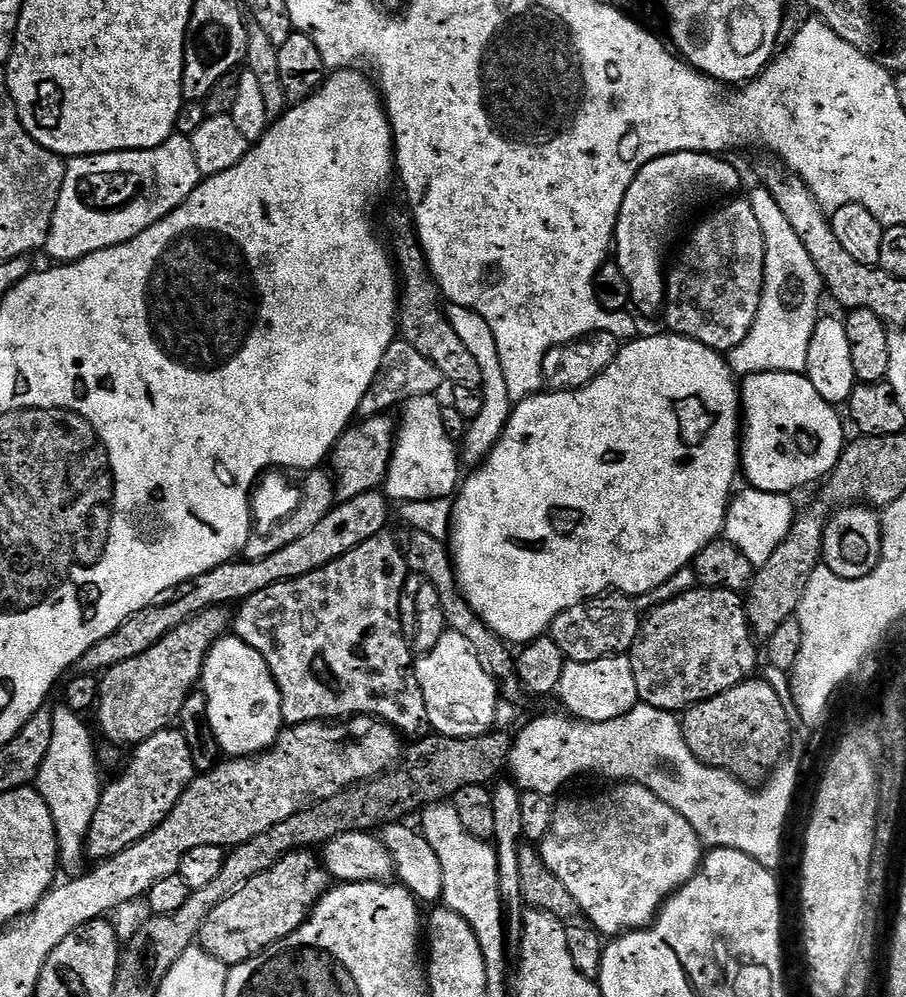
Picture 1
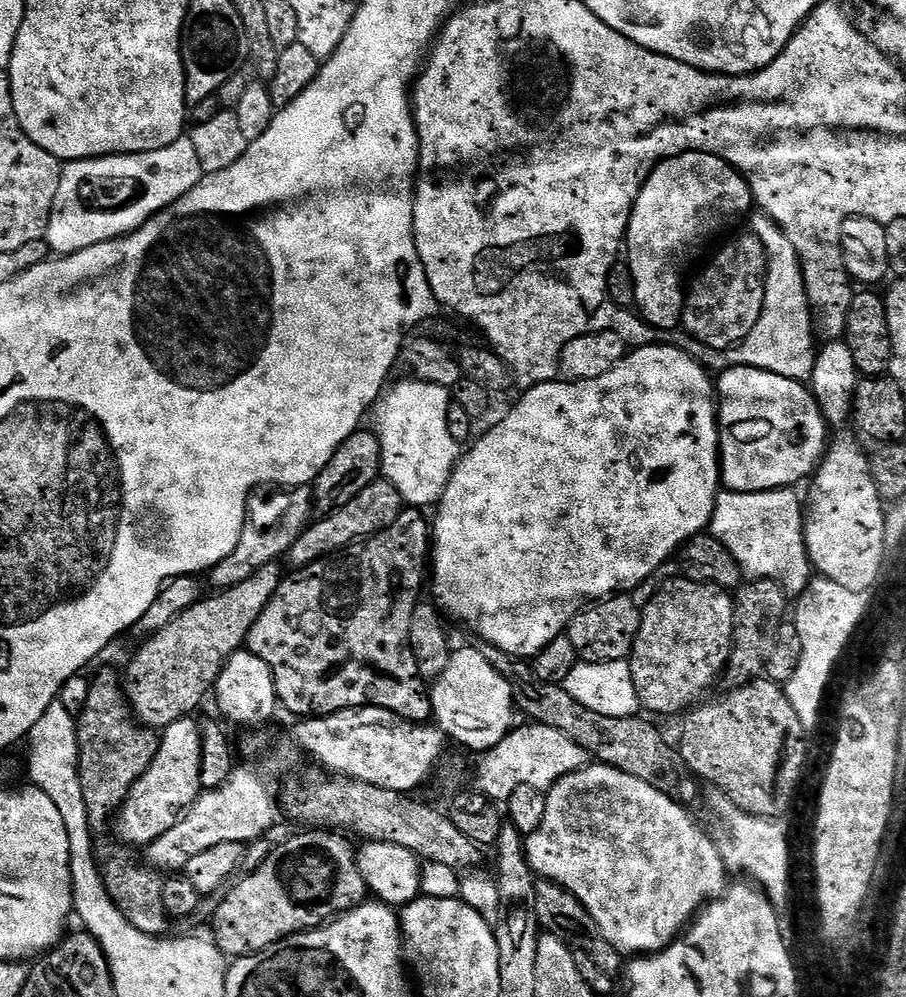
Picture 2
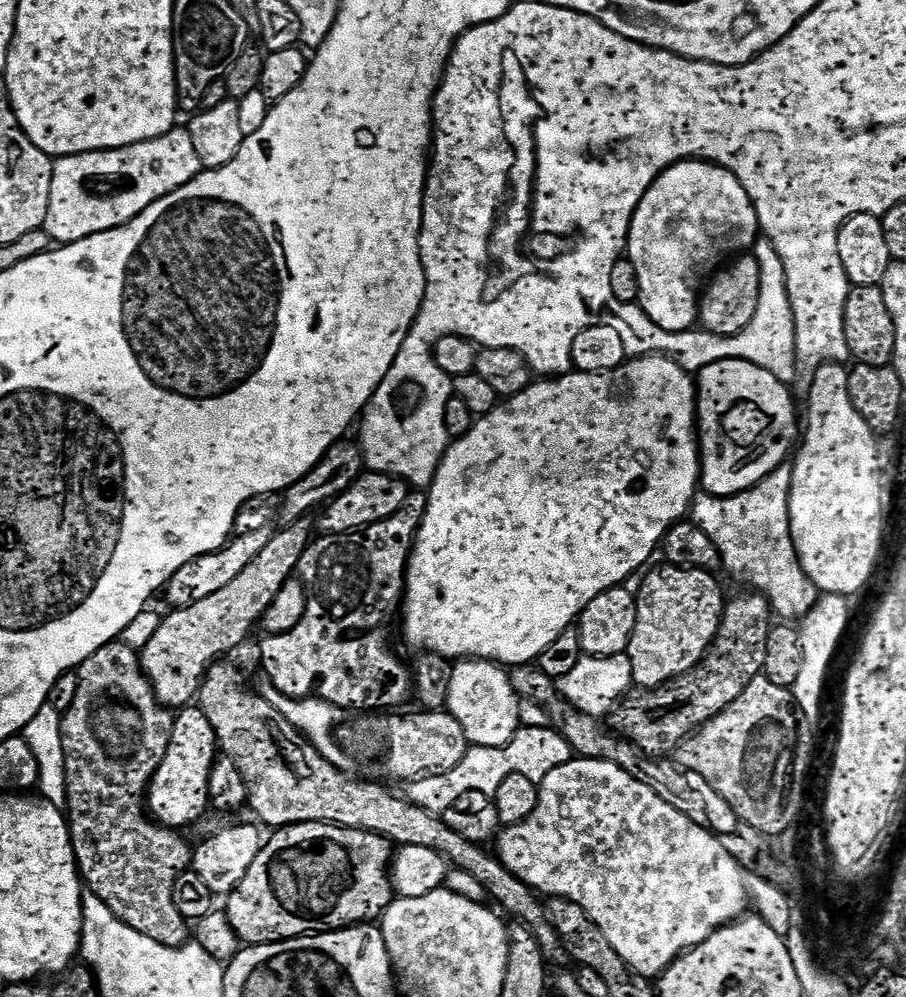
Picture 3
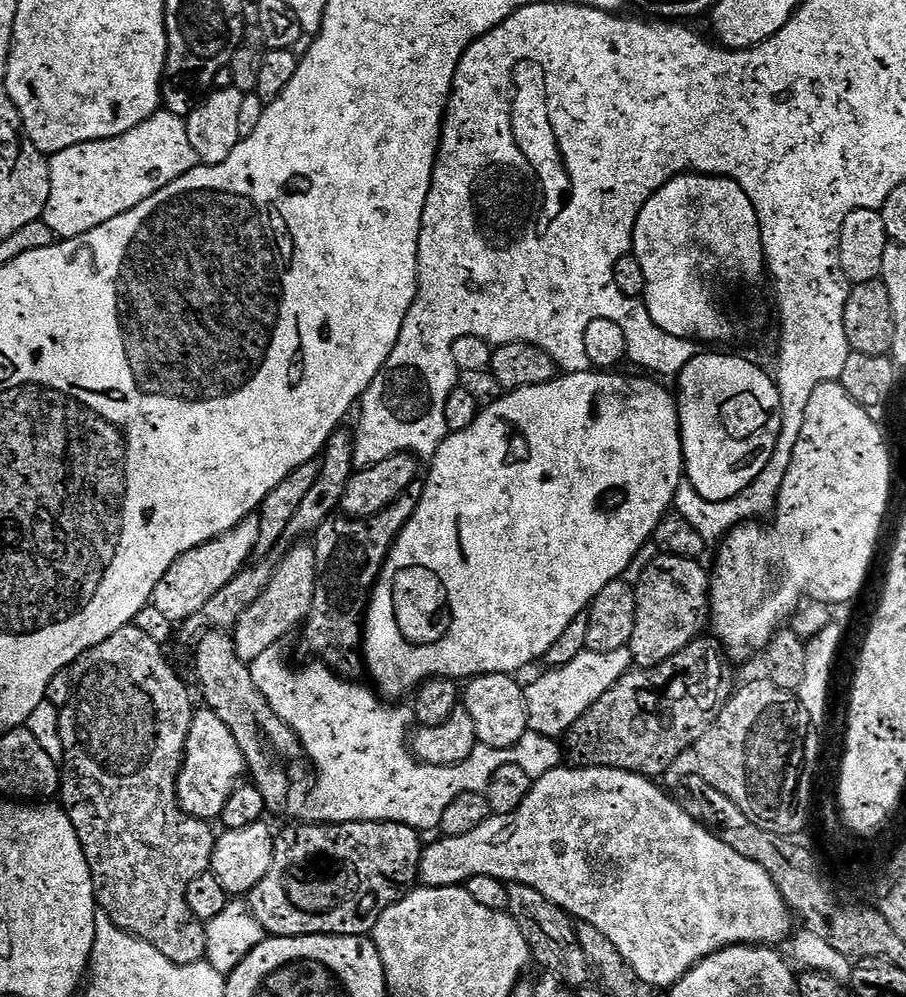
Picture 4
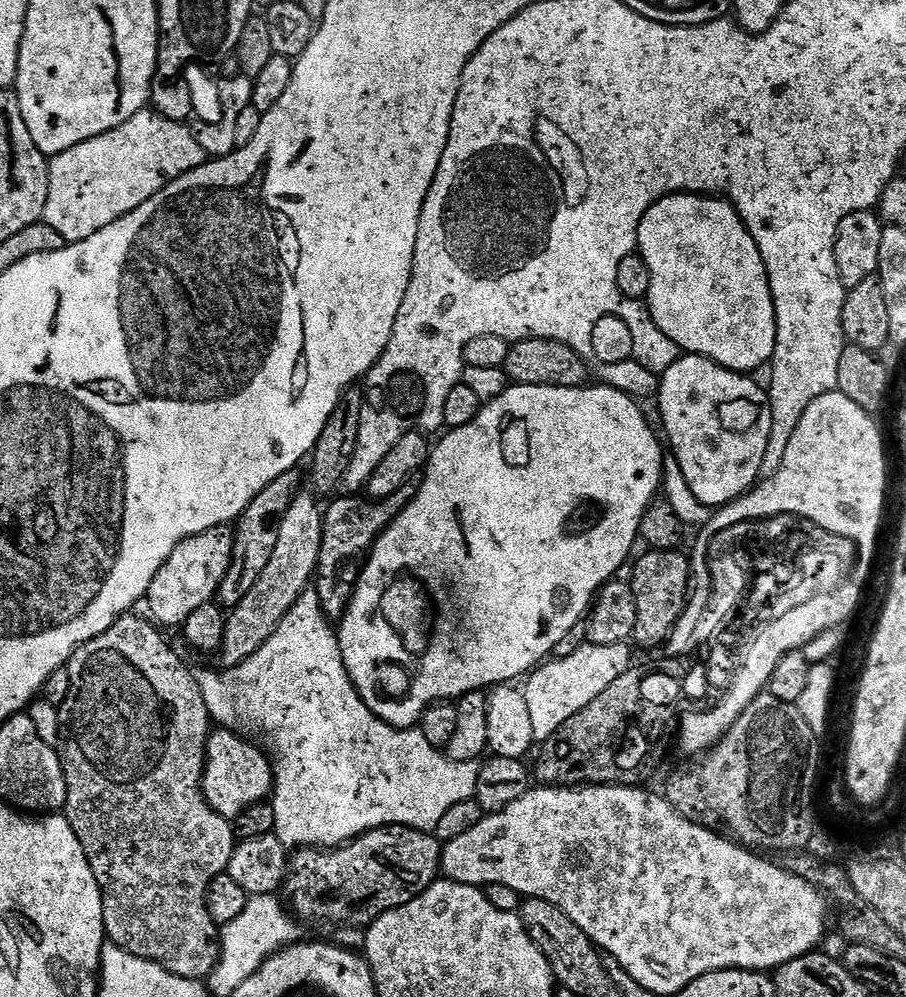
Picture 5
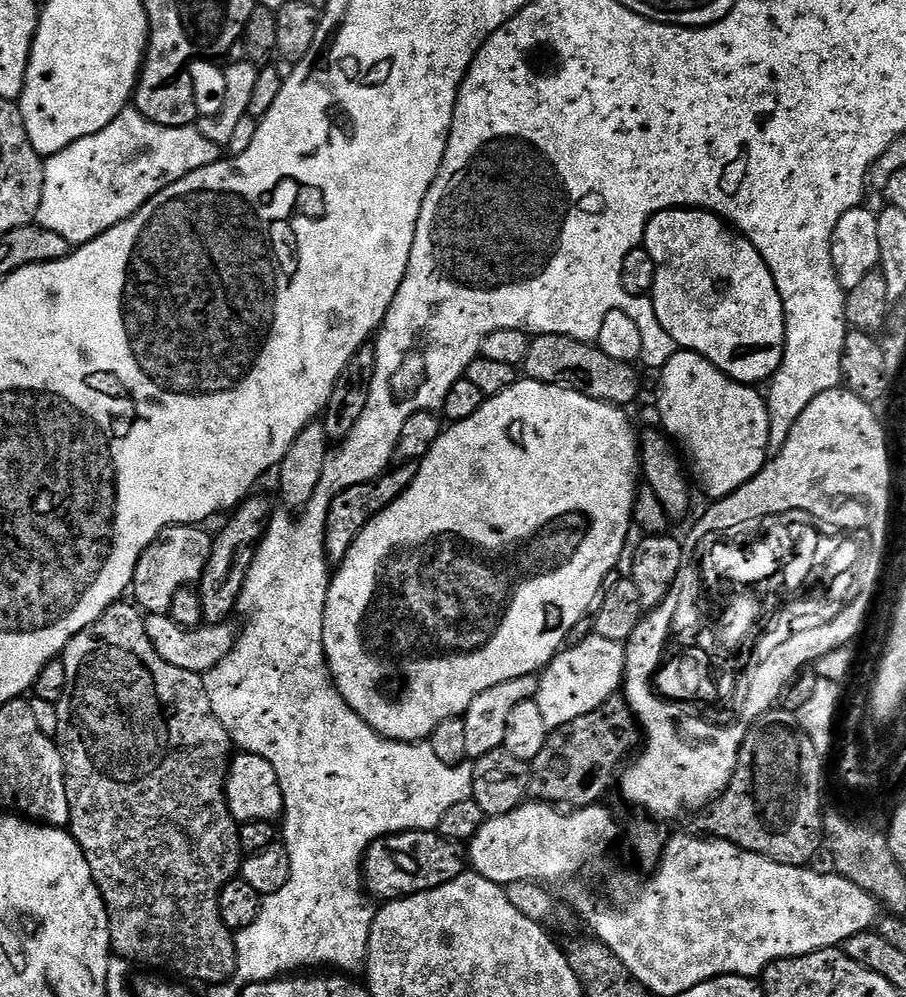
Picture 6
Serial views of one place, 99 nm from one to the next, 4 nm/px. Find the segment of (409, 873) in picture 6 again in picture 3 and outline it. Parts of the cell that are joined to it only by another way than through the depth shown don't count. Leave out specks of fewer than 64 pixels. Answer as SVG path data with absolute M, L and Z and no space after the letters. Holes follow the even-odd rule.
M302 822L301 824L291 824L285 828L275 829L264 841L264 849L254 858L254 866L246 870L246 878L238 882L238 886L233 892L229 892L226 897L226 915L234 934L240 939L241 945L251 946L254 944L273 944L283 940L293 940L299 936L315 934L317 932L337 932L340 928L353 928L355 924L366 924L379 921L384 915L394 899L394 889L392 887L392 877L390 869L392 866L392 857L394 855L394 845L392 841L384 836L379 836L366 830L357 828L343 828L337 824L323 824L322 822Z

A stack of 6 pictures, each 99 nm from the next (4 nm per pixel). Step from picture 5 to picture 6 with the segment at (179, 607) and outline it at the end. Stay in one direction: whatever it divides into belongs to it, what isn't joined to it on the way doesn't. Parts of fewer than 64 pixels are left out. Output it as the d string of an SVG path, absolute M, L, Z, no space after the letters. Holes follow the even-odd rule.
M178 524L175 528L164 528L159 538L138 558L130 589L131 599L137 608L153 616L167 616L170 602L178 590L195 585L210 558L213 537L195 524Z

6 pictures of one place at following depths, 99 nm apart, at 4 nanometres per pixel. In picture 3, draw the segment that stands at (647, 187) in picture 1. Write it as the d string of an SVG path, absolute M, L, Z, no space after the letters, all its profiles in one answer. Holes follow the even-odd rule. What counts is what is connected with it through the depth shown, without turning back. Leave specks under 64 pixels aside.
M683 160L670 166L652 183L650 190L646 190L630 222L626 259L632 263L634 270L638 270L638 303L641 310L655 324L662 326L662 330L685 332L687 328L697 327L700 302L698 288L696 292L696 272L711 273L729 258L755 249L760 235L758 214L750 194L746 194L742 182L738 182L730 170L710 164L707 160Z

